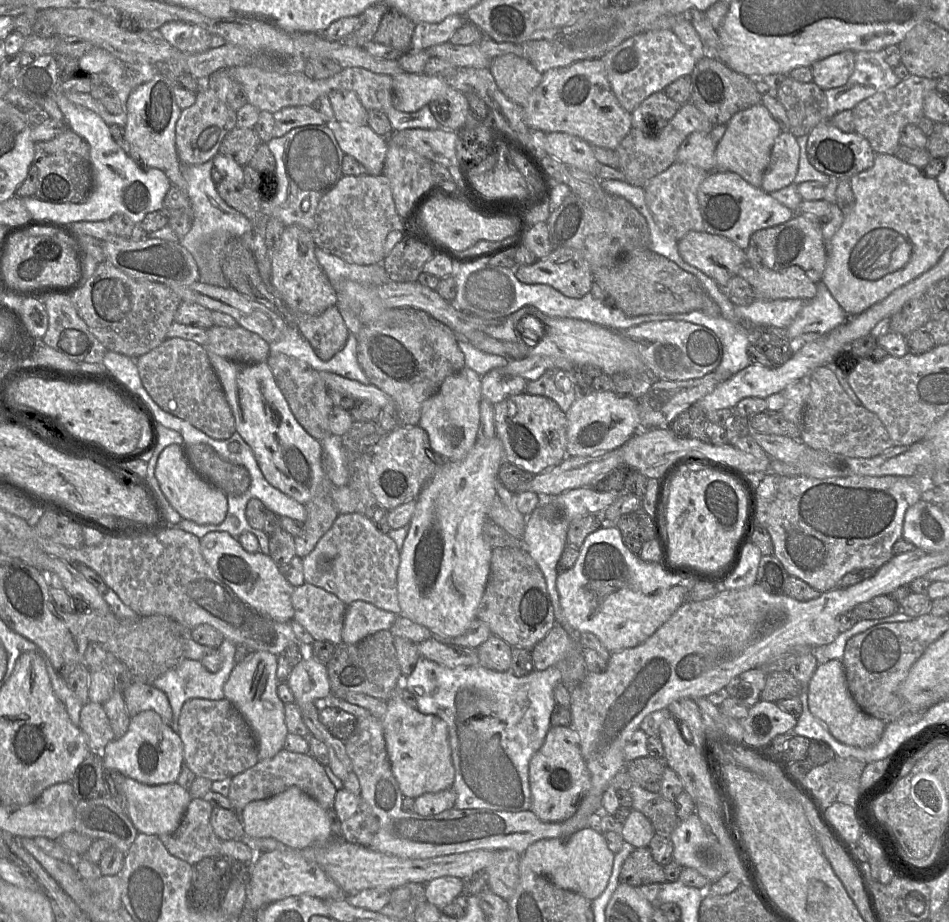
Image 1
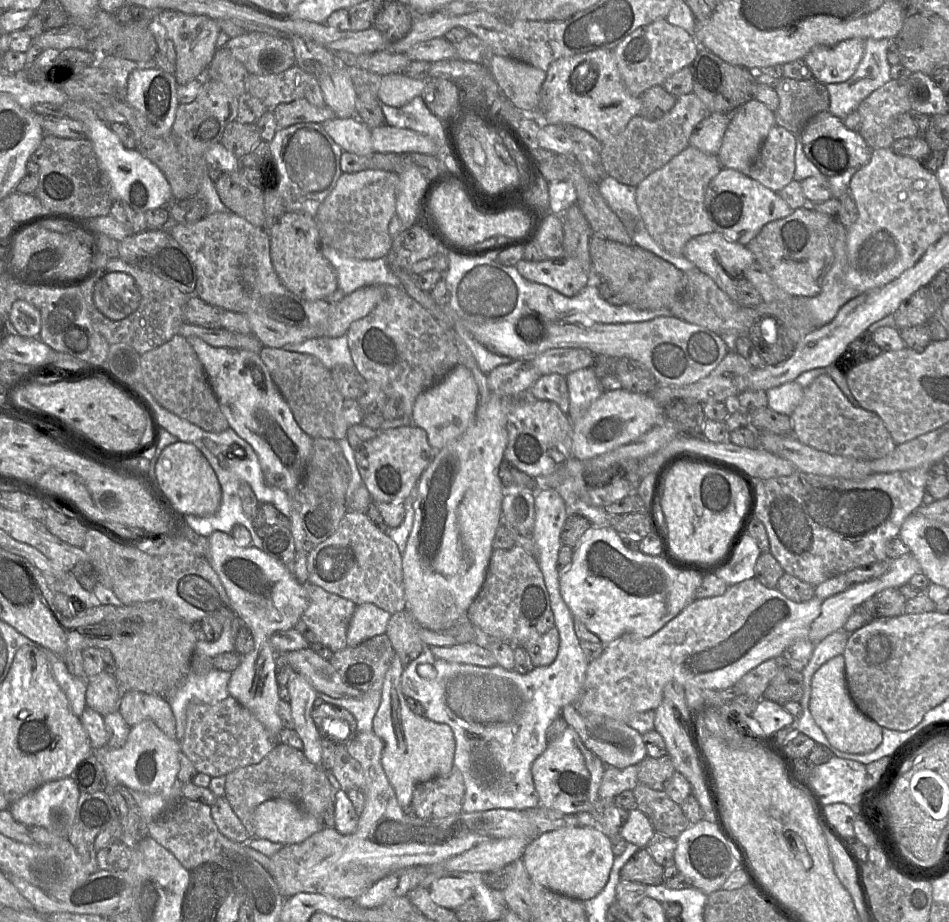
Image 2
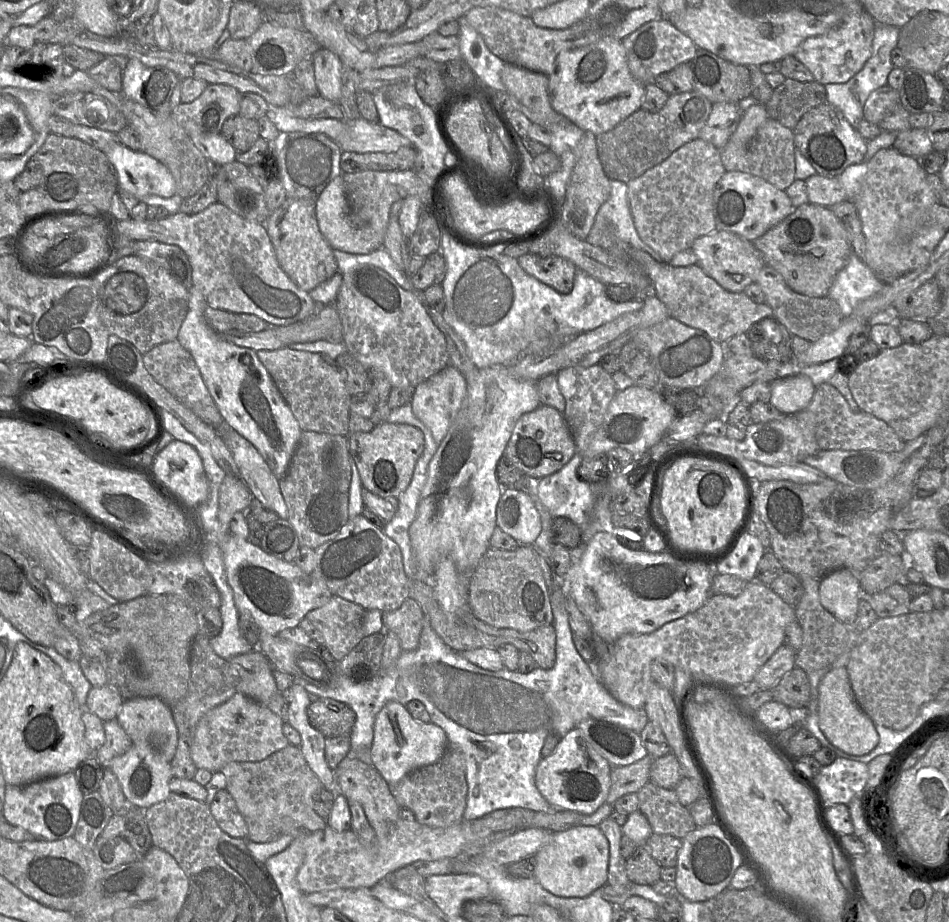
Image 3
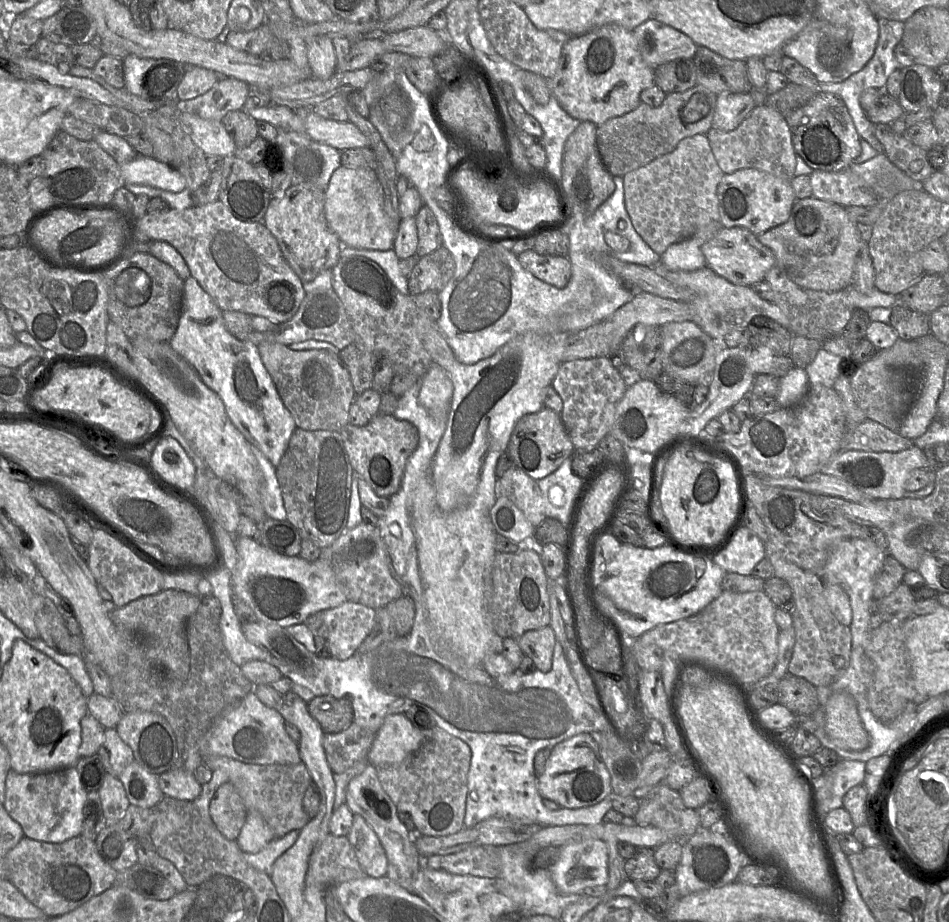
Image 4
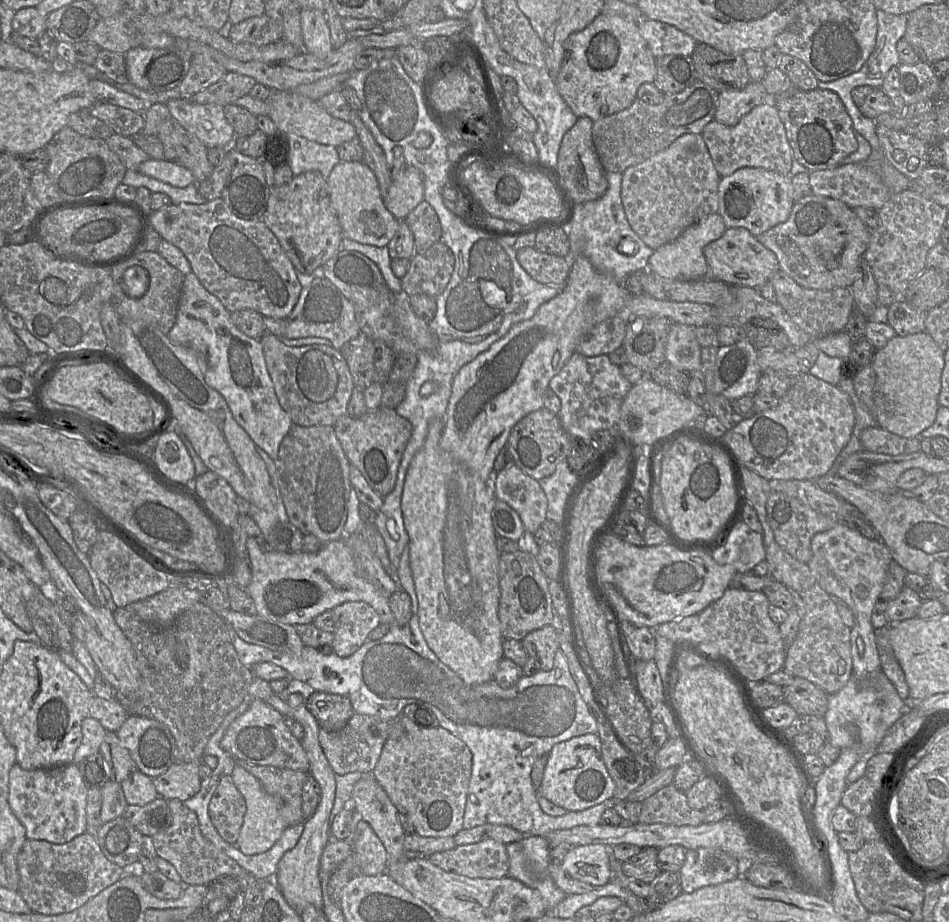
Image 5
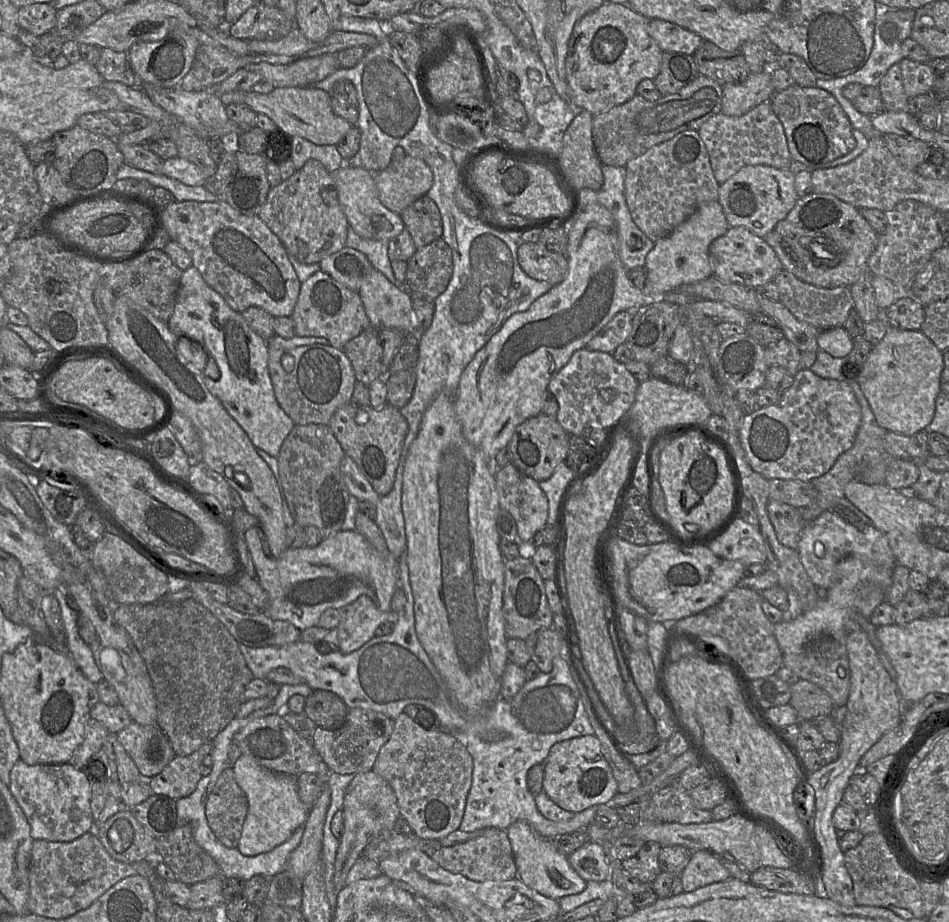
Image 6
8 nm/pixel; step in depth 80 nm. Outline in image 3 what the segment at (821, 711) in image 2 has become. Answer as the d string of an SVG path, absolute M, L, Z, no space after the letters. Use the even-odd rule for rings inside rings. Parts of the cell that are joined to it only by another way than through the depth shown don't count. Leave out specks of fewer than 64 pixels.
M846 667L832 668L821 679L818 687L818 720L819 728L827 740L847 754L867 755L879 743L872 719L855 699Z

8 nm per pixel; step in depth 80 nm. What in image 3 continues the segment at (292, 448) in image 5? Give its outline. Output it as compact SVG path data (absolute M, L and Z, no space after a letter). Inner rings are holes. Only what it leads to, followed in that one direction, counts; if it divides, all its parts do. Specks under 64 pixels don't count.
M302 430L287 471L279 479L281 493L287 505L287 519L296 532L300 546L315 550L315 548L334 538L347 523L351 477L352 470L347 436Z

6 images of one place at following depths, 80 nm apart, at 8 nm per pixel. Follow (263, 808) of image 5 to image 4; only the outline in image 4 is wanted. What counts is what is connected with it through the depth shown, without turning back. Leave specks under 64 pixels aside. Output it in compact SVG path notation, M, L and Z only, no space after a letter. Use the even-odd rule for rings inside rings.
M248 810L246 821L236 839L239 848L246 853L257 853L274 838L262 815L256 810Z

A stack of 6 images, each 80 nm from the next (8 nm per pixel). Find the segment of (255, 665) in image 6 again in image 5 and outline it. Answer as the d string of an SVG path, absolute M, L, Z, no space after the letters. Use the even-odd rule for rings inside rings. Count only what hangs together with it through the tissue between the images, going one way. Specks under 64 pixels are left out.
M408 546L404 548L396 570L399 587L409 594L412 602L412 617L405 625L391 625L388 633L382 638L365 641L355 653L345 658L339 657L334 652L330 655L324 655L316 648L305 645L300 655L273 651L244 641L229 627L231 641L240 662L250 670L260 662L274 663L285 669L290 678L306 682L315 691L346 696L350 700L354 713L376 716L386 722L398 720L408 704L418 704L431 710L438 719L439 726L462 740L472 753L472 770L463 829L491 823L509 826L522 832L525 836L545 837L555 830L598 825L601 815L612 801L603 801L603 803L583 811L567 811L562 816L550 816L542 811L537 801L538 789L535 789L531 780L533 763L538 757L548 755L555 744L576 736L597 734L596 720L579 693L560 647L554 655L553 667L550 671L538 670L533 676L523 675L515 685L508 689L501 688L495 681L468 685L439 660L427 645L421 632L418 618L418 599L409 564Z

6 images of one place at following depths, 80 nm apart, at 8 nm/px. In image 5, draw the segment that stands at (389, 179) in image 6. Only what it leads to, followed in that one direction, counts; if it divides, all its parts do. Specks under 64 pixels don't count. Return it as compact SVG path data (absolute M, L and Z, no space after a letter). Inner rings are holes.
M407 166L393 177L385 207L400 221L424 200L424 175L417 168Z

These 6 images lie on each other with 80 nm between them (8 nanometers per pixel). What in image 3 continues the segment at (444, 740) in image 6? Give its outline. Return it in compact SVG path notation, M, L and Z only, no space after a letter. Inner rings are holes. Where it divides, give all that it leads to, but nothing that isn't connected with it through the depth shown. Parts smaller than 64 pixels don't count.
M449 747L444 756L436 763L418 768L394 785L390 791L402 809L414 812L415 820L433 828L446 828L464 820L468 785L466 764L463 755Z

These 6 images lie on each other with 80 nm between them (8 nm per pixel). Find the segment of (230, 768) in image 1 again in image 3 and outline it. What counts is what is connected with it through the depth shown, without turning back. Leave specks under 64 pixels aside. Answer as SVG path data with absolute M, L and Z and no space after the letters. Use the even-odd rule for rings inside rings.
M236 692L226 702L210 709L198 721L190 743L191 758L198 769L221 772L230 762L259 762L271 754L287 747L290 743L283 734L285 721L272 712L265 704Z

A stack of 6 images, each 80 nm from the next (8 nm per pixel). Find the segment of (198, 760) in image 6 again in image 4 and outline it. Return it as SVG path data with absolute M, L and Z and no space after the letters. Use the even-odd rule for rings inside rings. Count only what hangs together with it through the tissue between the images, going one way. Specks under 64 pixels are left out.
M173 767L158 777L158 784L164 796L194 801L202 792L202 785L194 773Z

